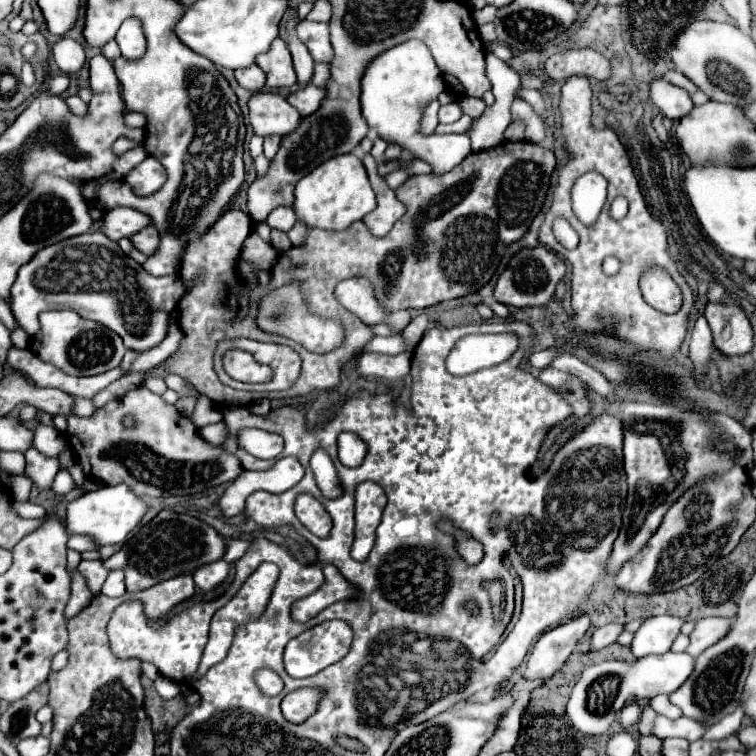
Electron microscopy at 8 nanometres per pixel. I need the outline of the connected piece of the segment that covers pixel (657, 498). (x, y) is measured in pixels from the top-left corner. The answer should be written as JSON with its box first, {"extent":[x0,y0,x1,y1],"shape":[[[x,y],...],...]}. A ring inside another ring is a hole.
{"extent":[552,355,754,573],"shape":[[[562,355],[552,363],[552,367],[578,377],[608,403],[614,403],[618,409],[618,419],[622,421],[628,499],[622,515],[622,529],[608,559],[608,573],[616,573],[622,563],[630,561],[638,553],[638,549],[658,529],[666,509],[690,485],[694,485],[694,481],[702,481],[702,477],[708,477],[710,473],[724,473],[734,463],[742,465],[744,469],[754,467],[752,431],[744,429],[736,419],[724,413],[686,413],[672,405],[652,405],[622,399],[616,395],[614,385],[602,377],[602,373],[572,355]]]}

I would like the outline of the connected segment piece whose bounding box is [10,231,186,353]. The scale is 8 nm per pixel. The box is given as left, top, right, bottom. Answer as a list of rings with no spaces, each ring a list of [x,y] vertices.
[[[88,231],[76,237],[70,237],[66,241],[58,241],[54,245],[48,245],[40,249],[26,265],[20,267],[18,277],[10,291],[10,309],[18,321],[18,325],[28,333],[38,333],[38,313],[50,311],[50,309],[74,309],[80,313],[80,317],[88,317],[96,323],[102,323],[104,327],[112,329],[124,339],[124,345],[136,353],[144,353],[152,347],[156,347],[168,333],[168,315],[178,305],[182,295],[186,293],[182,277],[178,273],[154,277],[144,271],[140,263],[130,259],[122,253],[118,243],[104,237],[100,231]]]

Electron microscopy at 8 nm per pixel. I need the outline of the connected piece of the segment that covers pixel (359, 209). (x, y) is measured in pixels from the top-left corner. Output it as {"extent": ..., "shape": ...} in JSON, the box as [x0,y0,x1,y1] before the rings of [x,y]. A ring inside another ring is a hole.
{"extent":[294,153,376,231],"shape":[[[352,153],[328,159],[296,185],[294,211],[298,219],[302,219],[310,229],[320,227],[330,231],[342,231],[350,223],[360,221],[366,213],[370,213],[374,205],[376,205],[376,197],[366,177],[366,169],[362,161]]]}

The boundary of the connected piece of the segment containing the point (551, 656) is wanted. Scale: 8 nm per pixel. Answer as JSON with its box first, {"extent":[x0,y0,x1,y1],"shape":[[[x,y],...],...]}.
{"extent":[524,613,590,679],"shape":[[[582,613],[580,617],[546,631],[528,655],[524,677],[550,679],[564,665],[568,655],[576,649],[578,641],[584,637],[588,627],[590,619],[586,613]]]}

